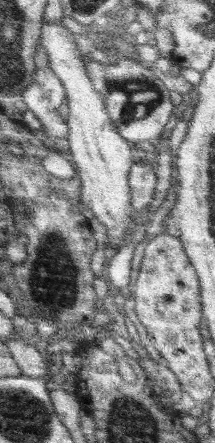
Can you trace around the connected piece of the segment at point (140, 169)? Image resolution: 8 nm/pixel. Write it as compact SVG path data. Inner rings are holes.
M150 159L135 162L128 174L128 185L131 187L134 214L139 215L152 201L157 175L151 166Z

